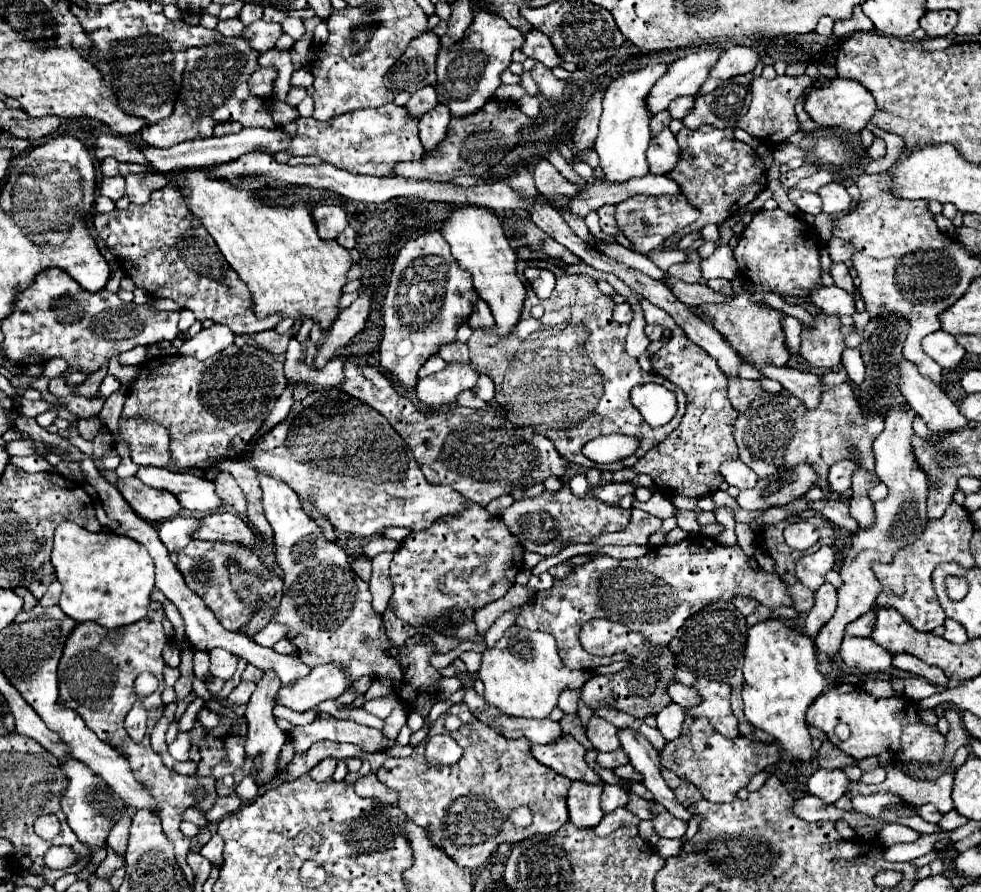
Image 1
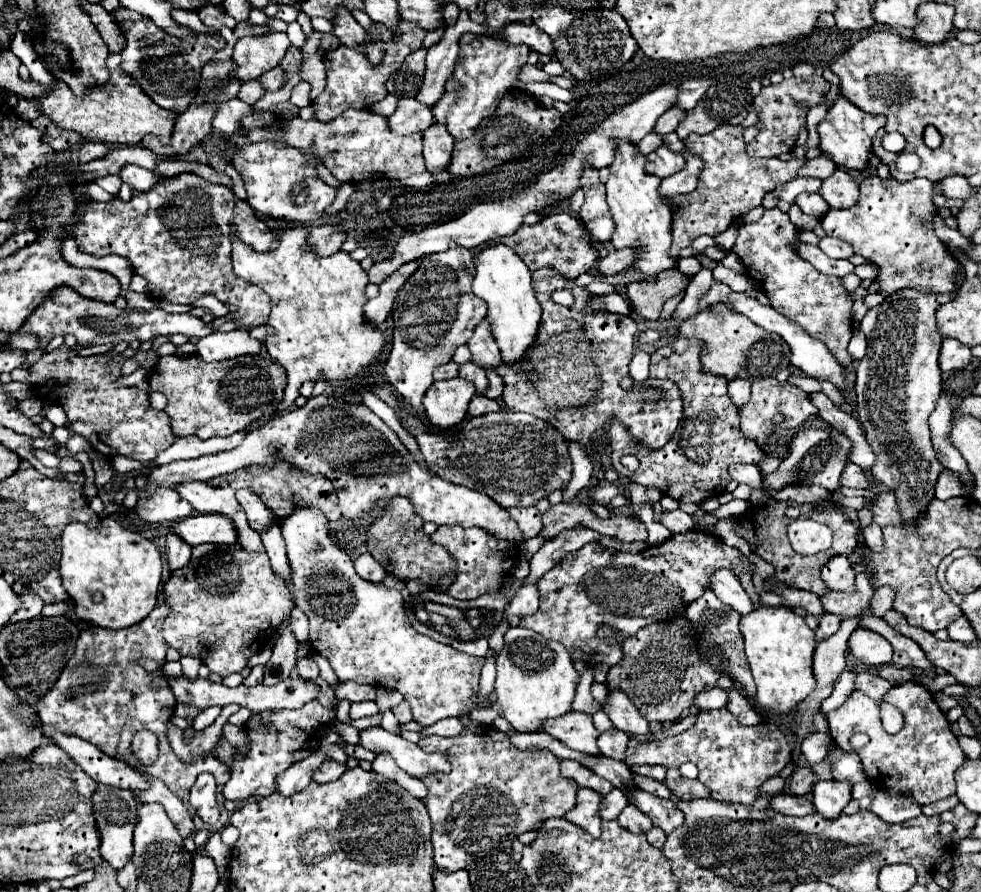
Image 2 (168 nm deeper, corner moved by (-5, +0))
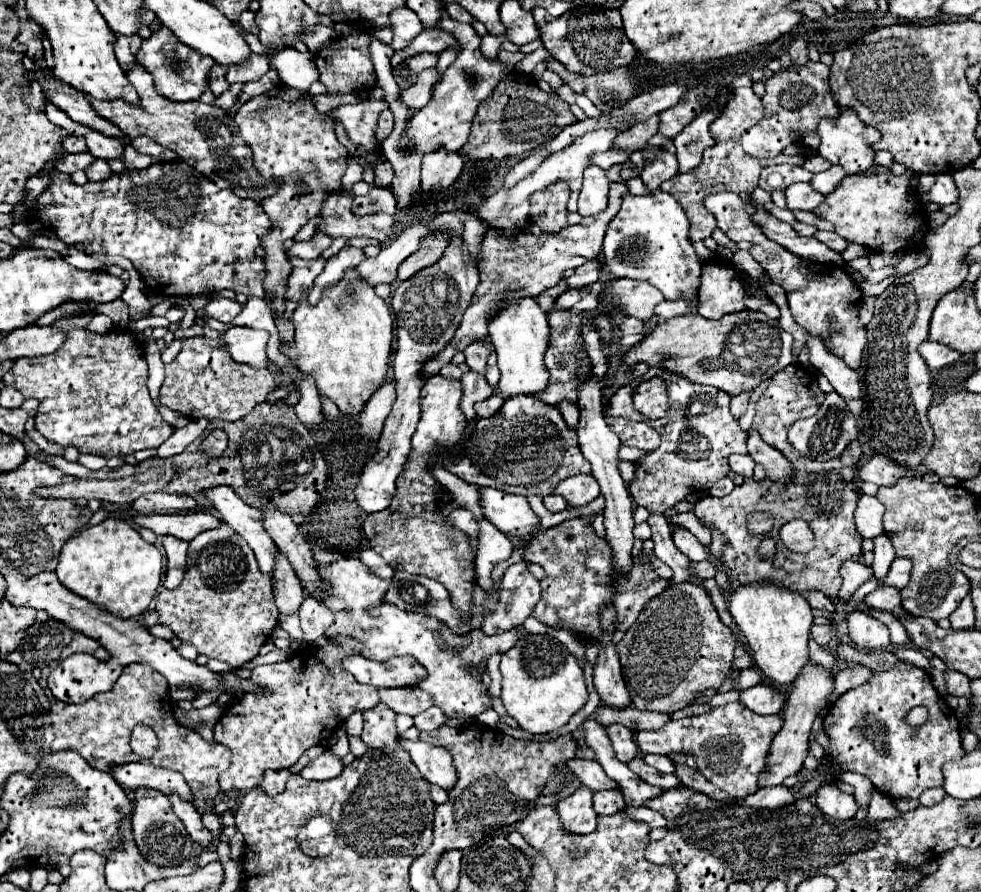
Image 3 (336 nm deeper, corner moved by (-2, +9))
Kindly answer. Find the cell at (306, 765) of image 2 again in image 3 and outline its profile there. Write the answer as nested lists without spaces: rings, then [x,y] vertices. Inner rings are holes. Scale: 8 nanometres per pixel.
[[[284,769],[284,771],[266,771],[264,773],[264,781],[262,781],[262,789],[268,793],[268,795],[278,795],[282,793],[282,789],[286,787],[286,779],[292,775],[290,769]]]

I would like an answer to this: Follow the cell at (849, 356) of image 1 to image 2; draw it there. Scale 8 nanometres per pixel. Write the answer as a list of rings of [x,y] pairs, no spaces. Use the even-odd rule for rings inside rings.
[[[855,330],[853,332],[853,338],[849,342],[849,354],[855,358],[855,360],[861,360],[865,356],[865,348],[867,348],[867,340],[865,340],[865,334],[861,334],[861,330]]]

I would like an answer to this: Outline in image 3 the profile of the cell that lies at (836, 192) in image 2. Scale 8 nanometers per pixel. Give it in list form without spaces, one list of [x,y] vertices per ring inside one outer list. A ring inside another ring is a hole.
[[[832,165],[828,171],[816,173],[810,183],[812,183],[812,187],[814,187],[818,193],[828,195],[828,193],[832,193],[832,191],[840,185],[840,181],[842,181],[844,177],[846,177],[844,169],[838,167],[838,165]]]

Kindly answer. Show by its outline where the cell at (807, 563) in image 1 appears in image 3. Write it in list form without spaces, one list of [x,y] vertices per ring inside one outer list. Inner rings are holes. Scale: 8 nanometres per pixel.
[[[844,561],[844,565],[840,567],[840,577],[844,579],[842,589],[840,589],[840,597],[852,597],[854,591],[872,577],[872,569],[858,563],[858,561]]]

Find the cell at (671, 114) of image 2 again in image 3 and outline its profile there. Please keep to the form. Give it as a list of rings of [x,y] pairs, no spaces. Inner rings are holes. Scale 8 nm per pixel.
[[[652,115],[650,119],[632,125],[630,129],[626,129],[626,133],[622,133],[622,137],[618,137],[618,145],[620,149],[630,149],[630,145],[646,145],[646,141],[658,133],[658,121],[660,115]]]

